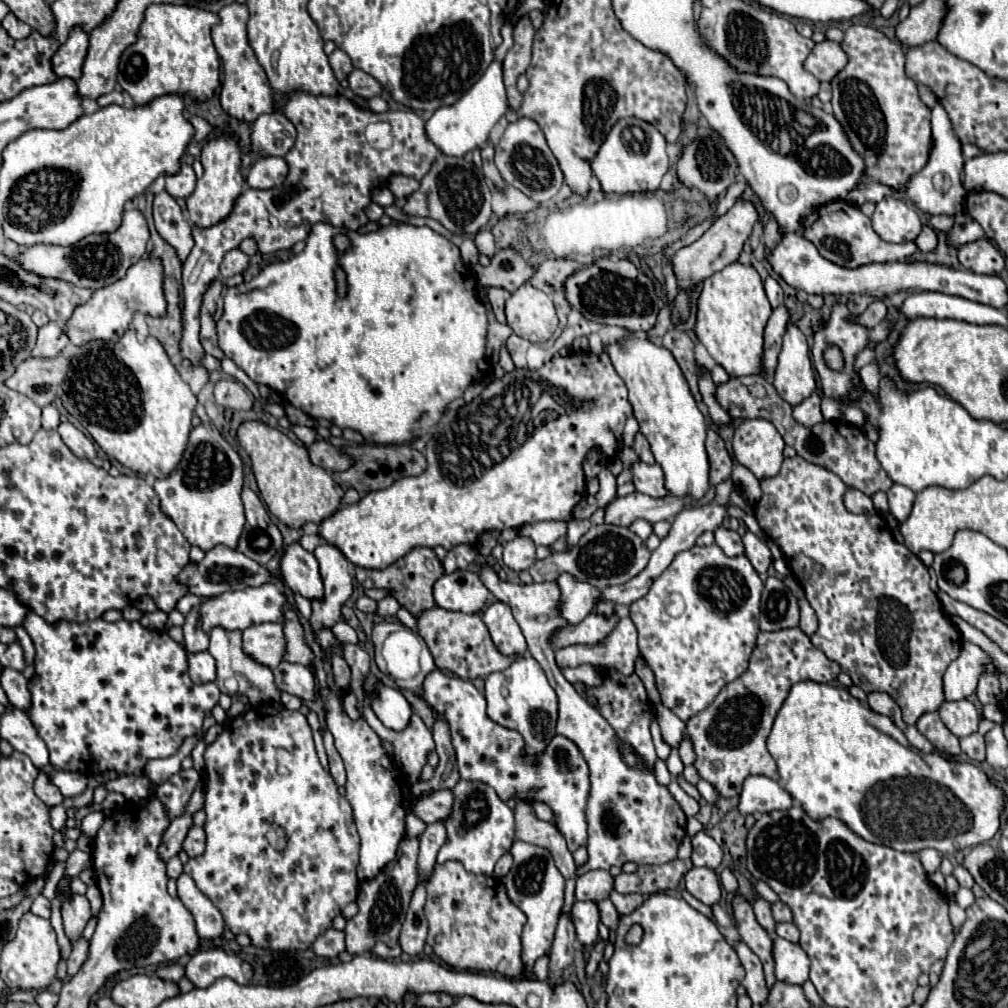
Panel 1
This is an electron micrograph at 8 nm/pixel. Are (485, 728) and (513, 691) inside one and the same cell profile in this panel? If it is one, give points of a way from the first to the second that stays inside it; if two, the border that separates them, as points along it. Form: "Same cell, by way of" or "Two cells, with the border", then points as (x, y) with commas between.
Two cells, with the border (483, 693), (487, 702), (486, 712), (490, 720), (493, 720), (496, 724), (501, 724), (504, 728), (514, 729), (516, 732), (519, 732), (525, 742)

